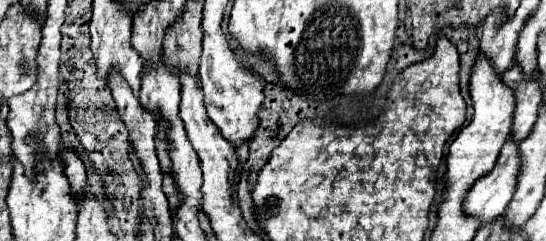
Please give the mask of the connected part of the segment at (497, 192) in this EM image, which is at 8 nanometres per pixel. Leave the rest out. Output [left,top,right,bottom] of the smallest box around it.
[465,142,521,224]

